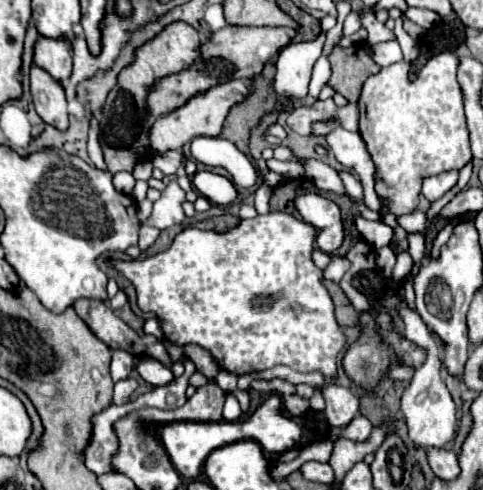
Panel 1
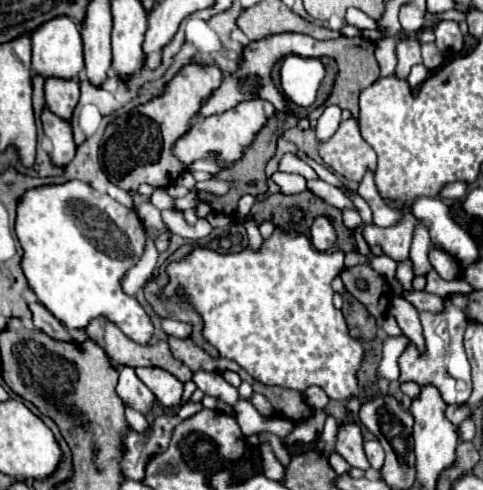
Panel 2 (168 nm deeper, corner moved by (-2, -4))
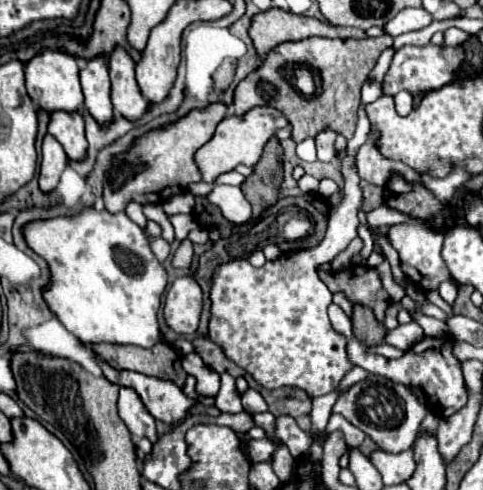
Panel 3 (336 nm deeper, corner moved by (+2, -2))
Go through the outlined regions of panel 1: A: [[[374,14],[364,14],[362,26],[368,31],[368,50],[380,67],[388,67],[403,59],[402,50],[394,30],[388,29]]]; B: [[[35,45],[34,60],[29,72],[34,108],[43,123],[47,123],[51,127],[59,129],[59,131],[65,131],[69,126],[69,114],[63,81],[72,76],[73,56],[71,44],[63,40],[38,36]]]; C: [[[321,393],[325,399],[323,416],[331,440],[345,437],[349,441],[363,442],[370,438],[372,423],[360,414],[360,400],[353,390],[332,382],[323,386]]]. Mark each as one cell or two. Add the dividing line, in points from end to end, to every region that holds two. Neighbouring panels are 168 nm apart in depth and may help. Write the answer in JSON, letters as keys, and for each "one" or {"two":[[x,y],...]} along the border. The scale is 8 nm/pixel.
{"A":{"two":[[396,40],[385,40],[368,46]]},"B":{"two":[[33,64],[45,70],[62,84]]},"C":{"two":[[359,414],[341,429],[333,427],[328,429]]}}

